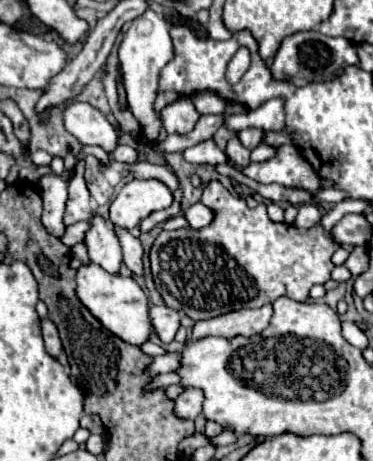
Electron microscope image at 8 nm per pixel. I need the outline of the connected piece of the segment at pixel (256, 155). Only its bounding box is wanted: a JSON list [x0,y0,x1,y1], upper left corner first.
[250,145,274,161]

